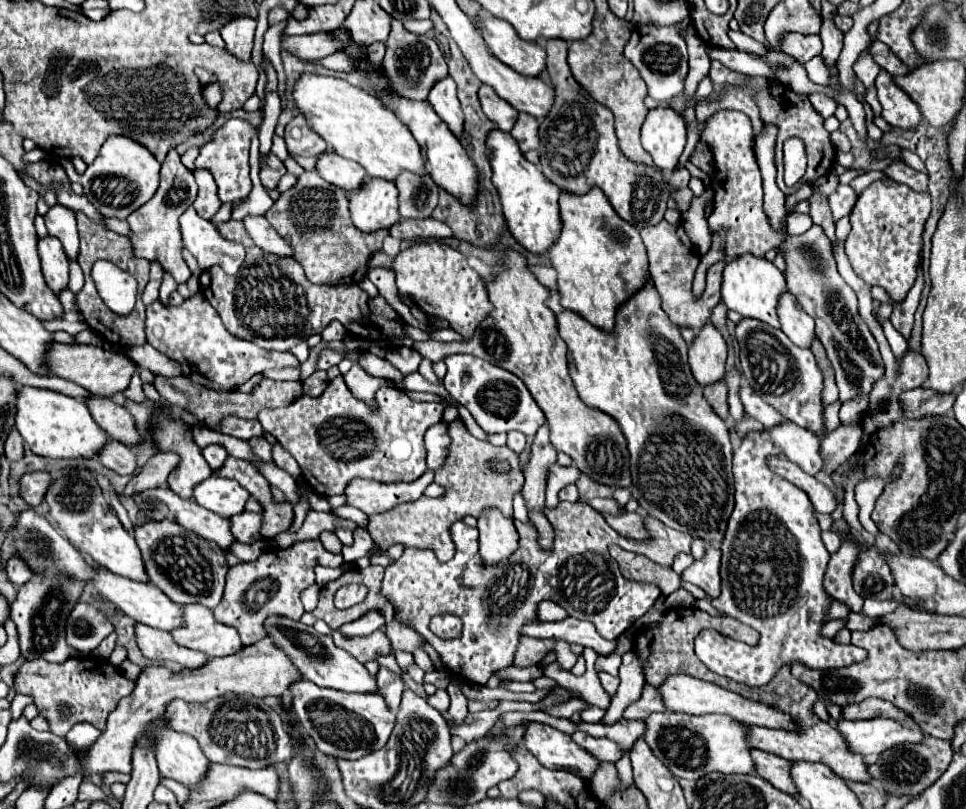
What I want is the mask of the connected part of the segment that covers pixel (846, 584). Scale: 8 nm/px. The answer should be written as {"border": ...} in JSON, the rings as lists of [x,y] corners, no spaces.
{"border":[[[846,539],[840,549],[832,555],[830,563],[828,563],[828,571],[826,571],[826,593],[830,593],[834,599],[844,601],[852,611],[860,611],[864,599],[854,591],[852,585],[852,571],[854,565],[858,561],[858,545],[852,539]]]}

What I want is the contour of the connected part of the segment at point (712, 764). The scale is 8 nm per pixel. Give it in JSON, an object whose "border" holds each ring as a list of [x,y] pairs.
{"border":[[[650,713],[644,721],[646,733],[644,741],[652,753],[674,773],[674,777],[700,779],[706,773],[754,773],[754,763],[750,757],[750,745],[744,739],[742,723],[732,721],[732,717],[722,715],[688,715],[688,713]]]}

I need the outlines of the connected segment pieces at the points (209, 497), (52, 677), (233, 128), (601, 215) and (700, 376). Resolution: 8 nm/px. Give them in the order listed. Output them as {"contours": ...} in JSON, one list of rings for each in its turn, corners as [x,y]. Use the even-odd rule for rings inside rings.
{"contours":[[[[212,475],[194,487],[192,497],[208,511],[214,511],[220,517],[232,517],[244,511],[244,503],[250,495],[234,479],[222,479]]],[[[70,657],[64,663],[50,663],[42,659],[24,661],[20,671],[14,675],[14,689],[16,693],[32,697],[40,715],[48,721],[50,731],[64,737],[72,725],[80,721],[88,721],[98,729],[104,729],[106,717],[122,697],[132,693],[134,683],[124,679],[120,669],[102,657]]],[[[228,119],[212,135],[212,139],[200,147],[200,155],[196,157],[194,165],[198,169],[208,169],[214,175],[216,185],[218,185],[218,197],[222,203],[232,203],[236,199],[246,197],[252,191],[248,151],[250,151],[250,141],[254,135],[256,135],[256,127],[248,123],[246,119]]],[[[592,185],[586,193],[560,193],[562,231],[548,249],[548,259],[558,271],[558,293],[562,307],[576,311],[592,325],[610,331],[614,327],[616,309],[630,293],[648,281],[648,257],[640,233],[628,221],[622,221],[614,207]]],[[[706,323],[688,349],[690,369],[700,387],[716,383],[724,377],[726,353],[728,347],[724,337],[720,335],[720,331],[716,331],[712,323]]]]}

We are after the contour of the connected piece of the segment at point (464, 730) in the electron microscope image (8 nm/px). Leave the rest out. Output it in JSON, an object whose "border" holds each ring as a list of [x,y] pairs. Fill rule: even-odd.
{"border":[[[498,707],[494,711],[480,711],[480,713],[468,713],[468,717],[464,719],[464,723],[460,727],[452,727],[452,735],[458,735],[462,737],[466,743],[472,743],[476,739],[482,739],[484,733],[498,723],[498,717],[502,715],[504,711],[500,711]]]}

